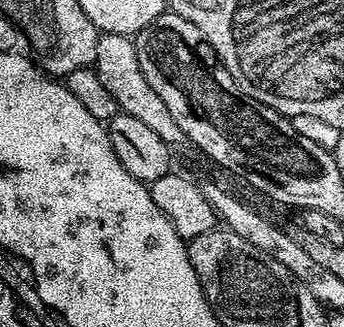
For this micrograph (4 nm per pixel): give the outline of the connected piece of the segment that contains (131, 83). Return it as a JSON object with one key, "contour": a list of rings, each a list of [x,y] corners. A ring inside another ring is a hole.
{"contour":[[[100,32],[93,68],[101,79],[105,91],[109,91],[113,99],[117,99],[122,112],[133,115],[133,119],[141,119],[141,123],[146,123],[155,134],[161,135],[161,139],[165,139],[167,145],[178,147],[188,144],[185,131],[177,127],[177,119],[173,119],[165,103],[161,103],[161,95],[157,95],[153,87],[149,87],[149,79],[145,79],[141,63],[137,63],[137,47],[130,36]]]}

